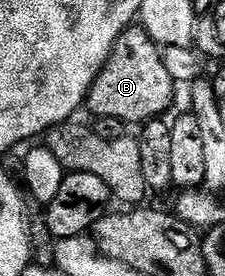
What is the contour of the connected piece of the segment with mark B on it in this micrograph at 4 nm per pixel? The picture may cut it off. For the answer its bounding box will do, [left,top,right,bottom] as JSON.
[85,25,176,125]

